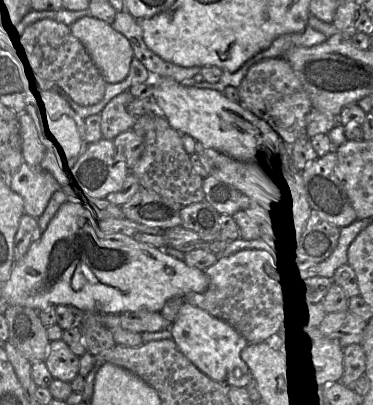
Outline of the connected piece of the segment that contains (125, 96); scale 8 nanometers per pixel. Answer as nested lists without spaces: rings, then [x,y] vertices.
[[[129,90],[114,97],[101,112],[102,138],[113,140],[121,133],[132,129],[136,118],[127,110],[130,102],[134,100]]]

